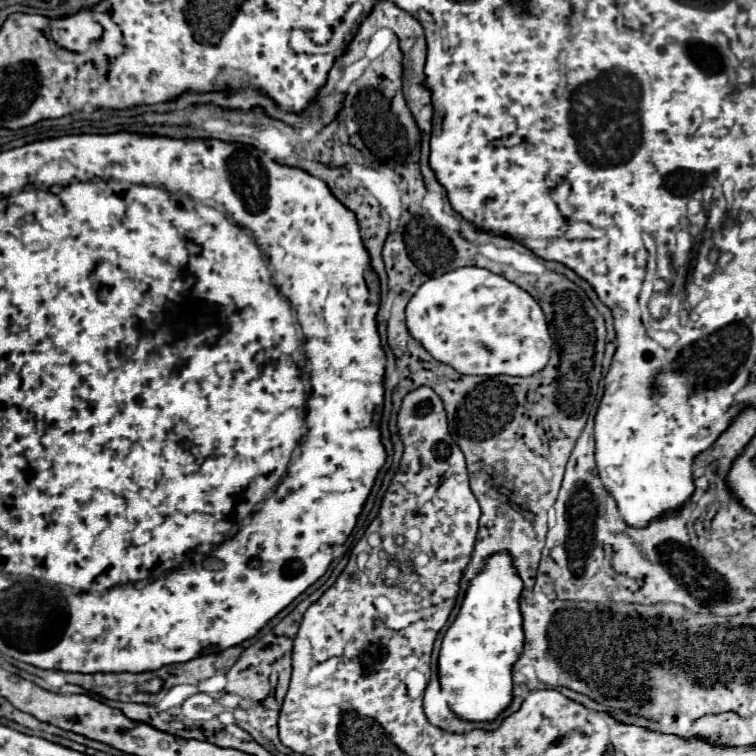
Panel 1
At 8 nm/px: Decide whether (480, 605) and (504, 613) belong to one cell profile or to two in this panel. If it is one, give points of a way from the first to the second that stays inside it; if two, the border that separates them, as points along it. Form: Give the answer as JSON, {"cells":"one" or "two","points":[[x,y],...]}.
{"cells":"one","points":[[492,612]]}

